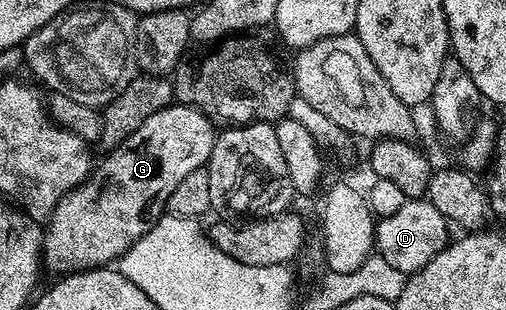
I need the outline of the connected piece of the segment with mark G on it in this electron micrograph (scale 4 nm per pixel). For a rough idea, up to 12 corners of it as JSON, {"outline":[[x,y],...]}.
{"outline":[[157,111],[53,208],[43,265],[109,267],[208,166],[214,122]]}

